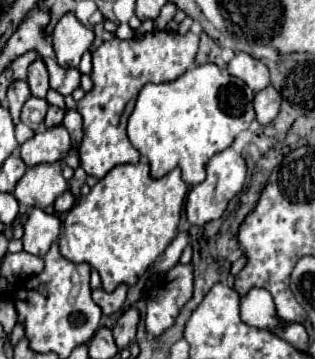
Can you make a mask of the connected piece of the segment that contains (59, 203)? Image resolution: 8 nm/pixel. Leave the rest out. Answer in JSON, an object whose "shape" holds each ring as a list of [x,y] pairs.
{"shape":[[[66,191],[64,195],[60,195],[60,197],[54,201],[54,209],[56,209],[56,213],[66,213],[66,211],[72,209],[72,205],[74,205],[74,197],[72,197],[70,191]]]}

